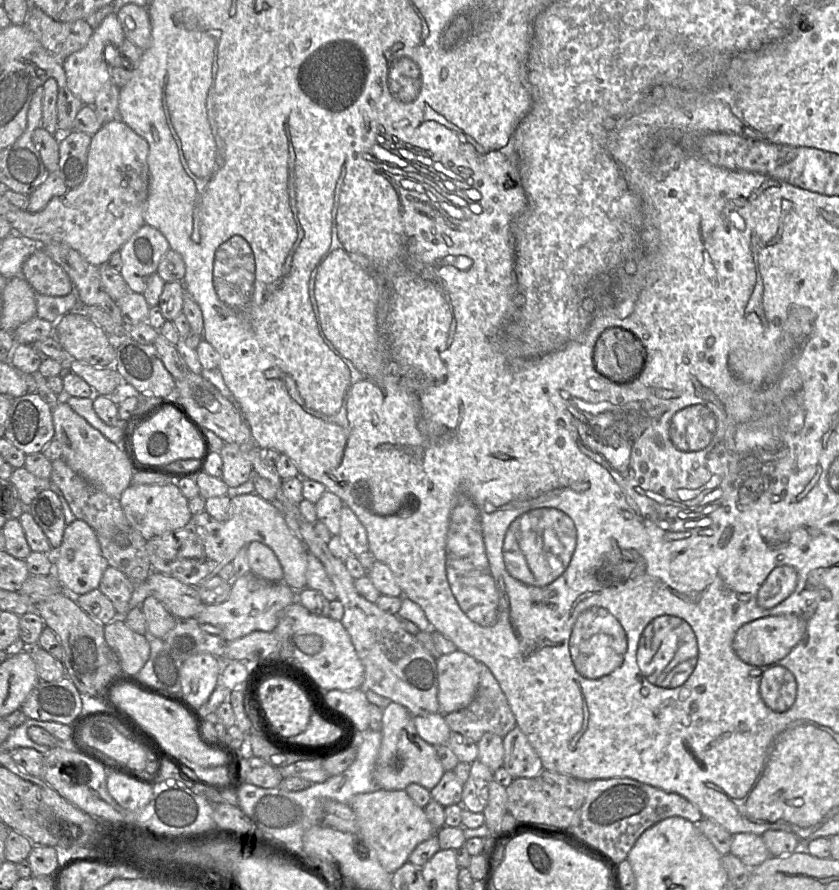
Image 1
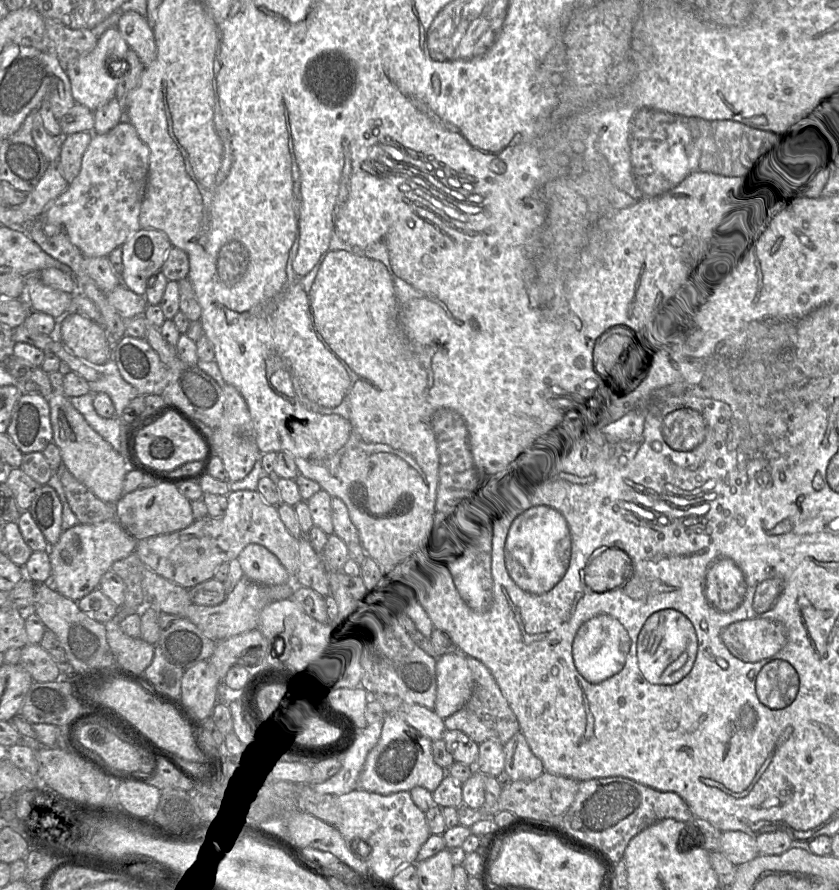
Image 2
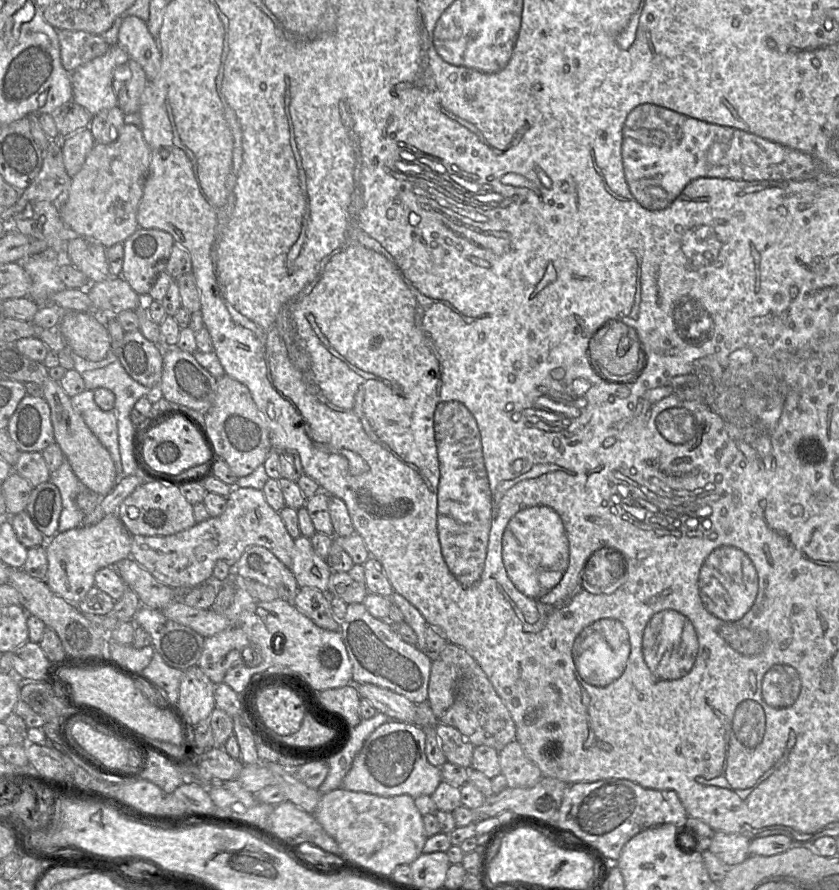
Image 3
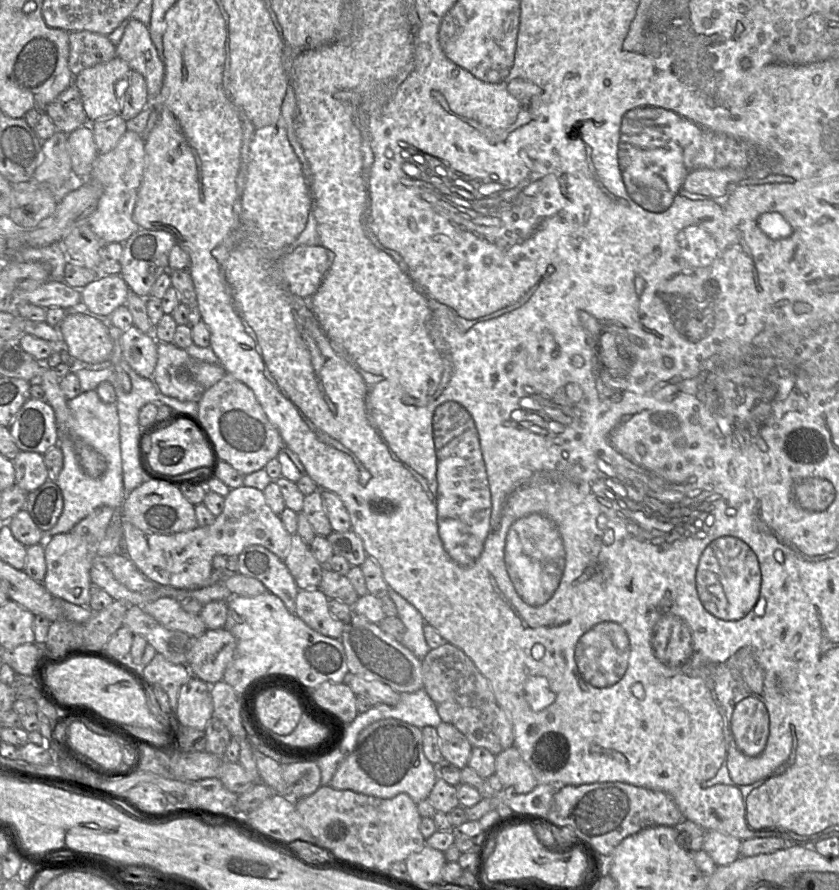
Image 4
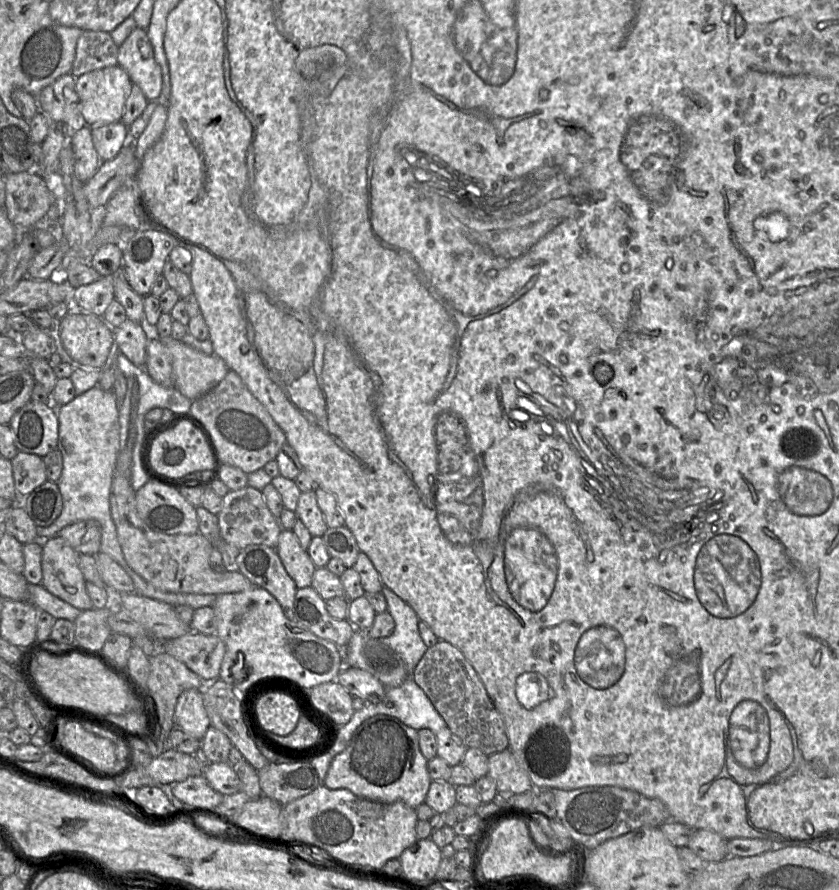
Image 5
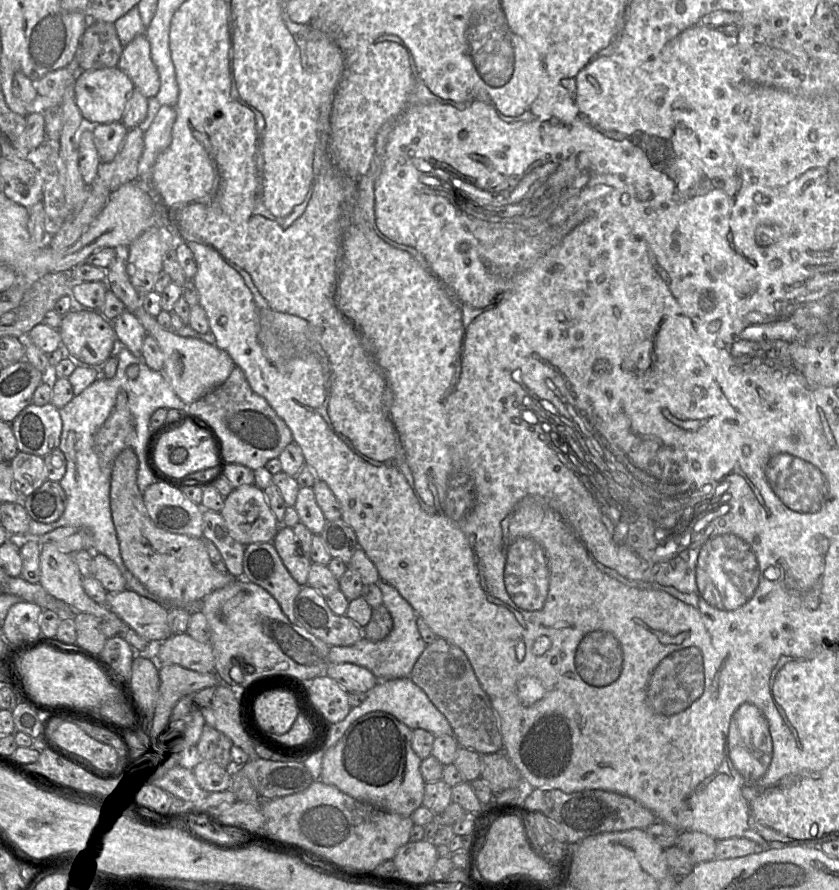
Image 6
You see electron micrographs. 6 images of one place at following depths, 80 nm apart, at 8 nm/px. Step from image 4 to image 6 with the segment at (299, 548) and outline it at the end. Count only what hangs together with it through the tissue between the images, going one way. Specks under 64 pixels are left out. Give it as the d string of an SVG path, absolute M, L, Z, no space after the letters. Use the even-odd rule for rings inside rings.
M281 524L272 543L292 577L301 586L308 584L312 561L300 552L293 528Z

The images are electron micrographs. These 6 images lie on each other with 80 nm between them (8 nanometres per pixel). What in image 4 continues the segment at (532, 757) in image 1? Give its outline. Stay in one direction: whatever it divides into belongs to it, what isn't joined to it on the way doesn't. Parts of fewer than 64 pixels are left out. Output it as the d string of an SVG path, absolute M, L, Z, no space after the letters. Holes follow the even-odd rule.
M514 745L496 755L495 774L505 791L524 794L538 785L531 768Z

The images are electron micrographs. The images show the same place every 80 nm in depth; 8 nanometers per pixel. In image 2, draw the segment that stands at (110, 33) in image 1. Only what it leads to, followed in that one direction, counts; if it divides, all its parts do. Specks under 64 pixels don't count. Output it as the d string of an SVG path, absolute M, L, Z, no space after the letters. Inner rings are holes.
M112 27L98 38L97 44L91 52L68 63L65 71L70 79L72 95L77 104L94 112L107 101L116 97L116 78L125 72L123 61L129 48L119 29Z

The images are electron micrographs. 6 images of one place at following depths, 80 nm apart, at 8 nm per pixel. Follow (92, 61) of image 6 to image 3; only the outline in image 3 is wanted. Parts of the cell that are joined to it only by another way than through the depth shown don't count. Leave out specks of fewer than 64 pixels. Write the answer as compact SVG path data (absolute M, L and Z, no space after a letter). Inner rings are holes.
M57 30L63 67L71 73L77 67L104 55L110 45L101 35L81 30Z

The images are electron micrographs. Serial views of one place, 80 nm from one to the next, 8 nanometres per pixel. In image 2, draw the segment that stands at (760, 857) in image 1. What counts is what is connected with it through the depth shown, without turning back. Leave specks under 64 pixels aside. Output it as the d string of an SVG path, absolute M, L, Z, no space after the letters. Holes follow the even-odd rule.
M737 830L722 832L719 851L736 866L759 855L756 838Z

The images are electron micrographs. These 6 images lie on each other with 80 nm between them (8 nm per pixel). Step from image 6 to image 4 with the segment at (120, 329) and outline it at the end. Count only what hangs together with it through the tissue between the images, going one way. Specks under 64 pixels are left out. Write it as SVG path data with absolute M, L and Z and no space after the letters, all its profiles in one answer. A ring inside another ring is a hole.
M134 325L120 334L122 358L144 378L152 379L157 363L157 343L153 334L145 334Z

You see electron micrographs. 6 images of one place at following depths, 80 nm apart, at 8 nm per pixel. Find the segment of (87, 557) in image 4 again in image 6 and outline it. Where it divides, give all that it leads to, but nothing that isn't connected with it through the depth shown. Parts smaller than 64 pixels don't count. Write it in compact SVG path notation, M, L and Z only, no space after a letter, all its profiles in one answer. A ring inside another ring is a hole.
M52 543L40 546L40 581L43 588L76 612L104 618L113 613L106 604L98 604L84 591L82 576L73 557Z

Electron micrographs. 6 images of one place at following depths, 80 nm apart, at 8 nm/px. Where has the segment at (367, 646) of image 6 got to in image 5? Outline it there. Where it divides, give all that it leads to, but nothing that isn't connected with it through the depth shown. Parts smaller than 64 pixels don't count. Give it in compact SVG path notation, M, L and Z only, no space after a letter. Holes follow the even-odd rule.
M383 586L382 593L386 598L387 610L394 618L395 628L390 636L379 640L398 653L409 673L412 673L428 649L420 636L419 617L408 603L388 587Z

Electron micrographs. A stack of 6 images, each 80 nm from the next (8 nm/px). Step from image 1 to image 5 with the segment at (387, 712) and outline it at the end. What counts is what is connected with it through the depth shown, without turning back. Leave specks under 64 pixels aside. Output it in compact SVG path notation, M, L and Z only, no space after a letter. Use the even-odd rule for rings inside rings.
M376 714L365 719L355 729L346 747L334 756L323 784L329 789L348 789L358 797L372 801L403 801L416 808L425 802L432 782L427 762L419 747L418 730L396 717Z

